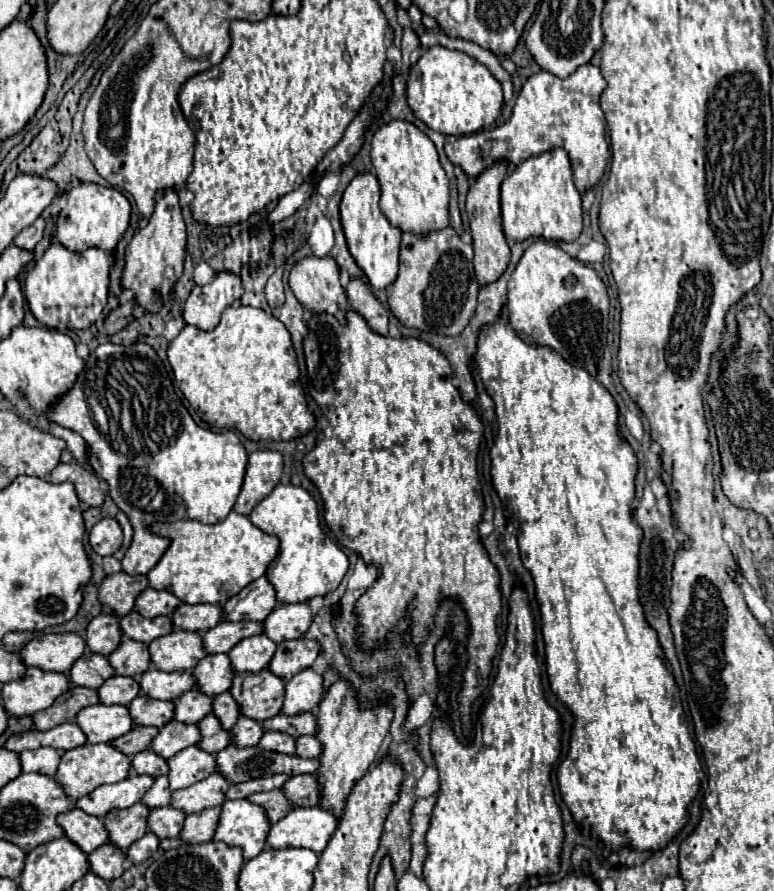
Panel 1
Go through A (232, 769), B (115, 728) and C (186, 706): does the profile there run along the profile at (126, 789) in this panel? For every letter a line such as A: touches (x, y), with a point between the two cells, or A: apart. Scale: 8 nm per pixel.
A: apart
B: apart
C: apart

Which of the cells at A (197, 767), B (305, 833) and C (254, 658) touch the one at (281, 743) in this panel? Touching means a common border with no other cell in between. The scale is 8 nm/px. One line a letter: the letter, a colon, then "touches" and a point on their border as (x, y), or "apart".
A: apart
B: apart
C: apart

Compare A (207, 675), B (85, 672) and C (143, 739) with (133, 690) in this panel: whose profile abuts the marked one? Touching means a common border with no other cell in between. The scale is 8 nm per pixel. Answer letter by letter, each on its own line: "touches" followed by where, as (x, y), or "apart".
A: apart
B: touches (104, 681)
C: apart

